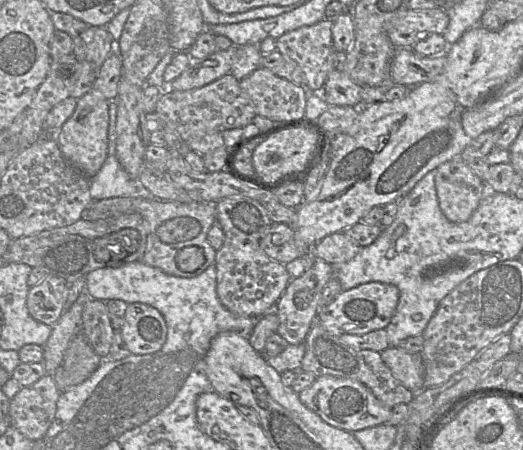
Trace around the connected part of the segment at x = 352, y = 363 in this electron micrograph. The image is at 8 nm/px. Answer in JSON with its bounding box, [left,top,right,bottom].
[300,315,415,407]

